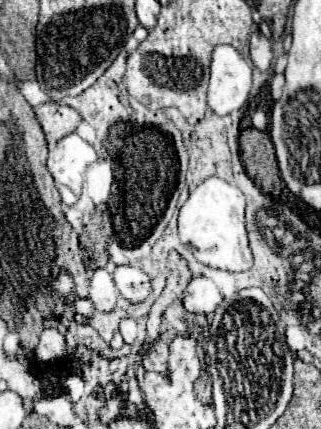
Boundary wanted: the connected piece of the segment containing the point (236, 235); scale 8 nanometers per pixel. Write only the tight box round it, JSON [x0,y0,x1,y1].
[179,177,253,271]

